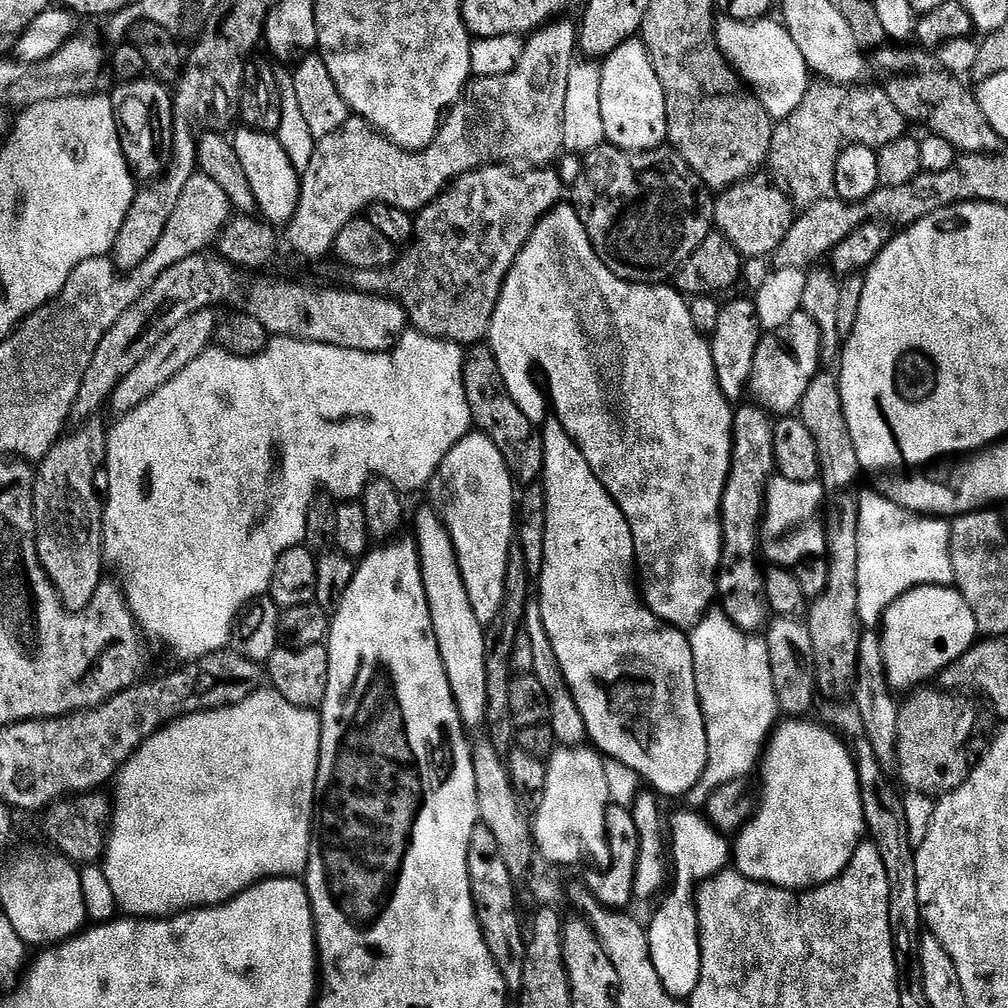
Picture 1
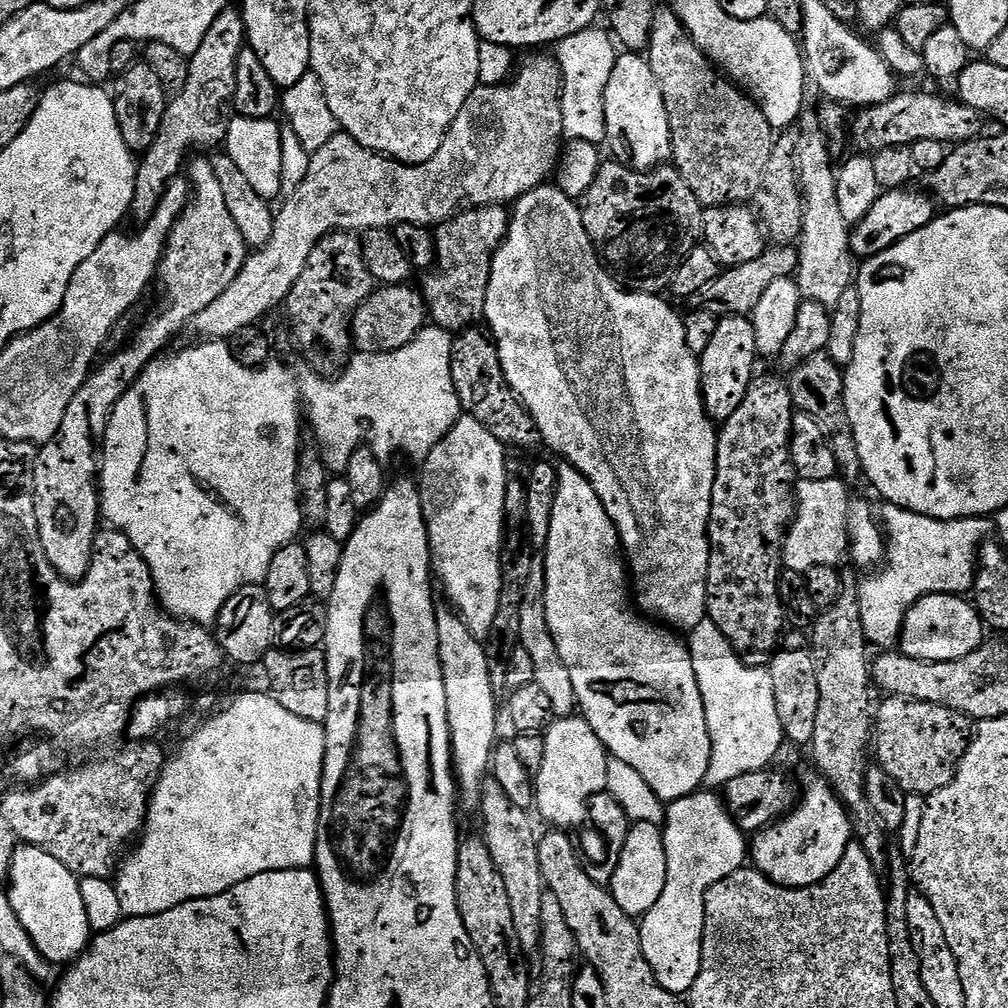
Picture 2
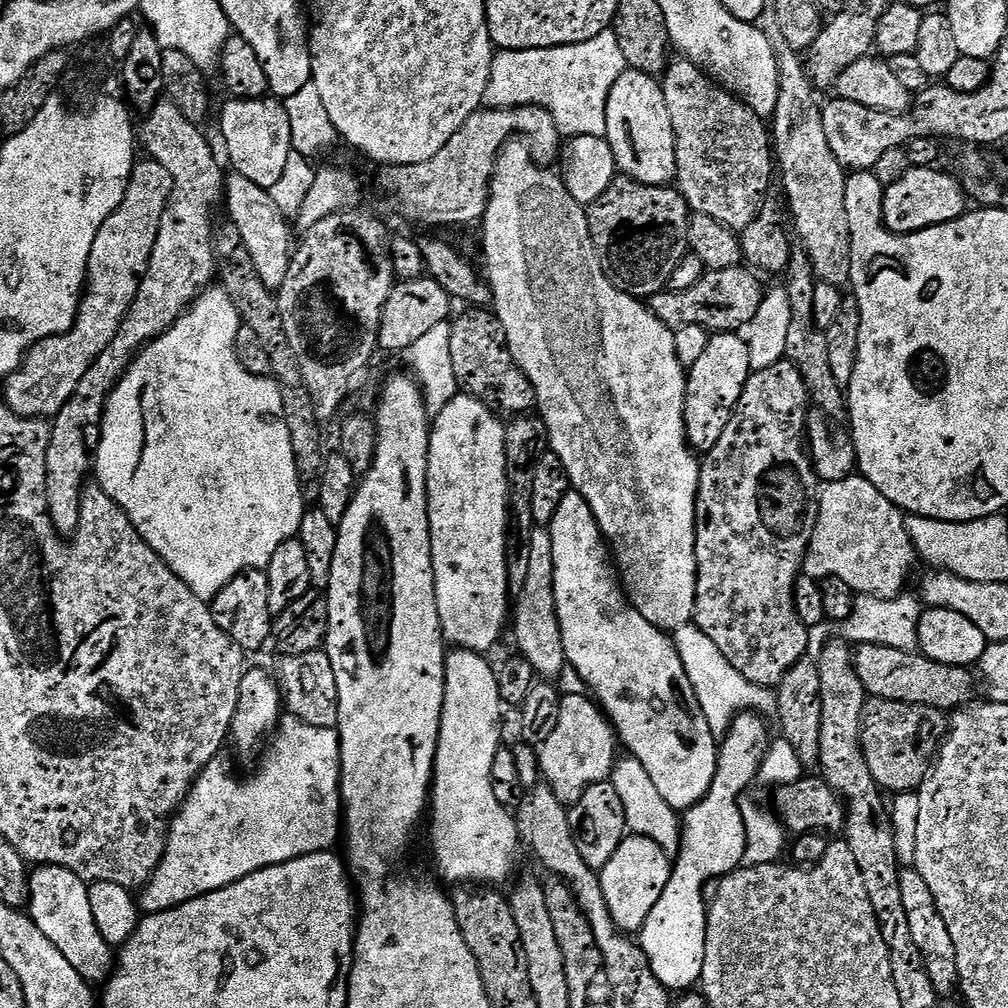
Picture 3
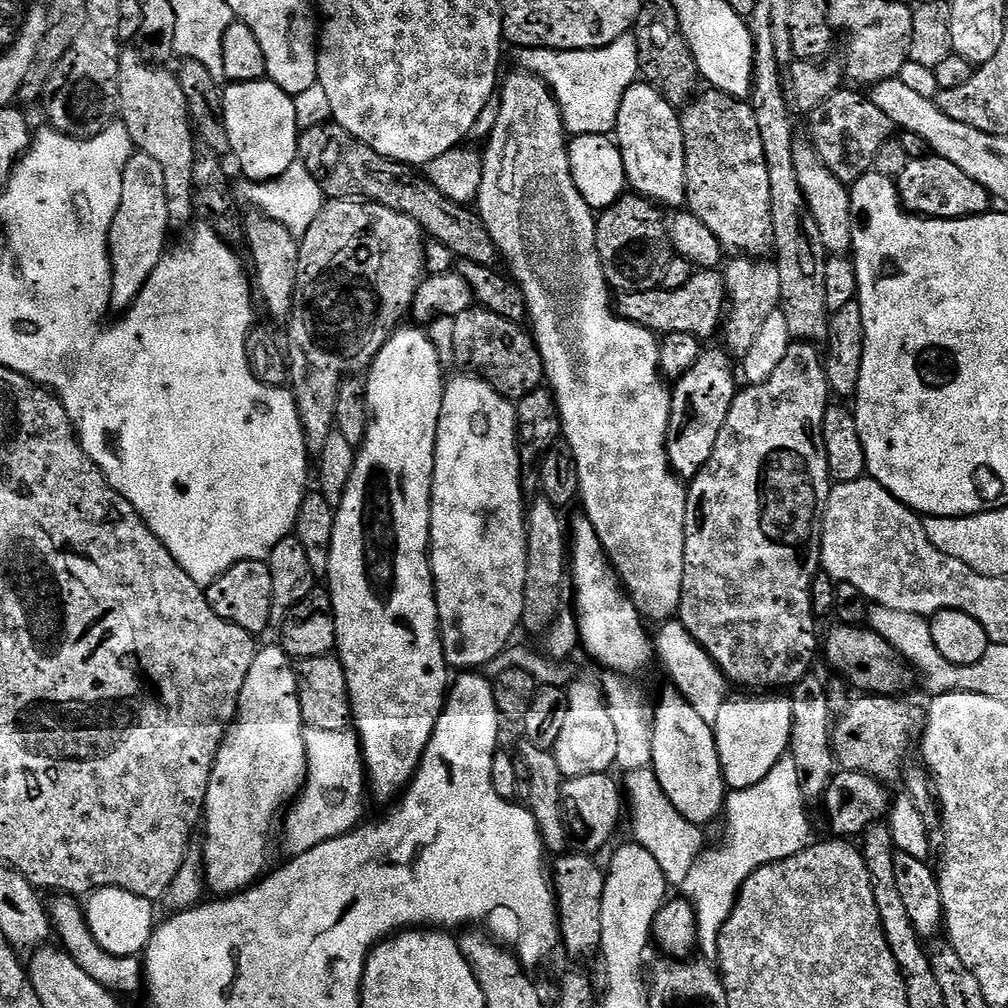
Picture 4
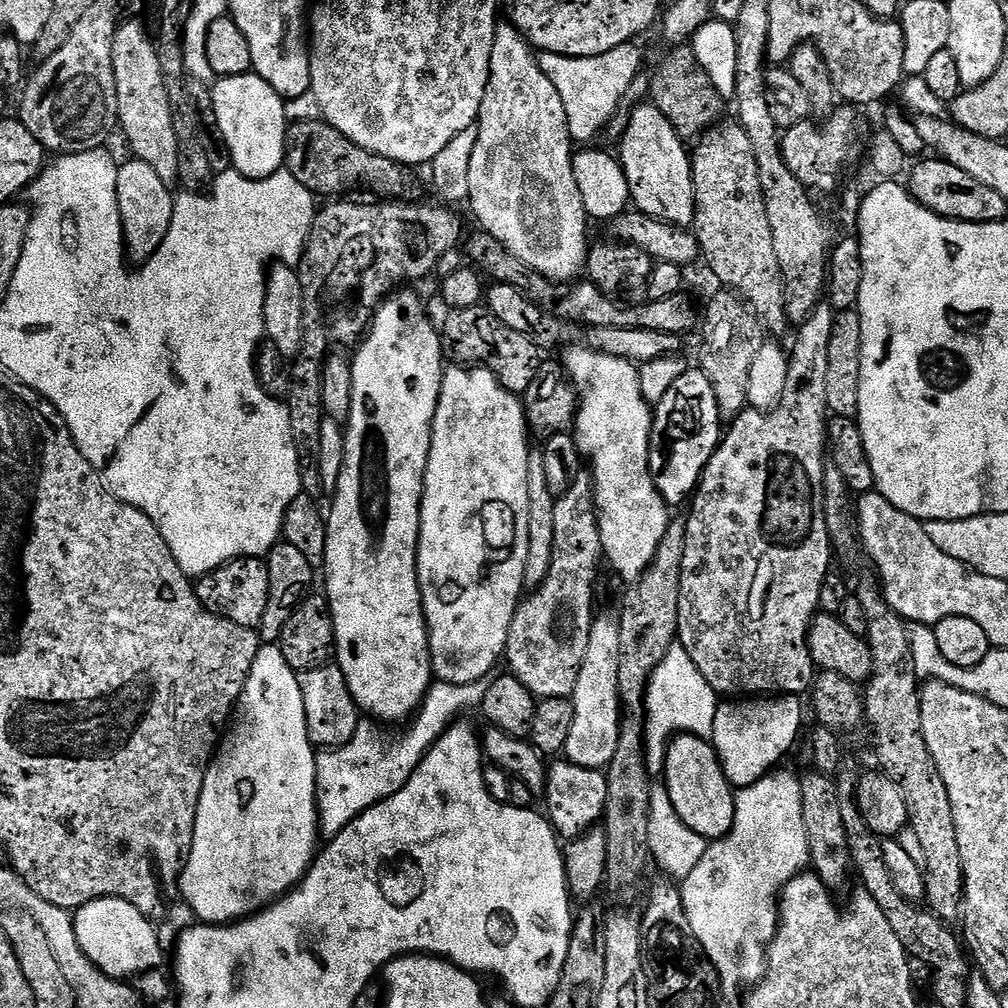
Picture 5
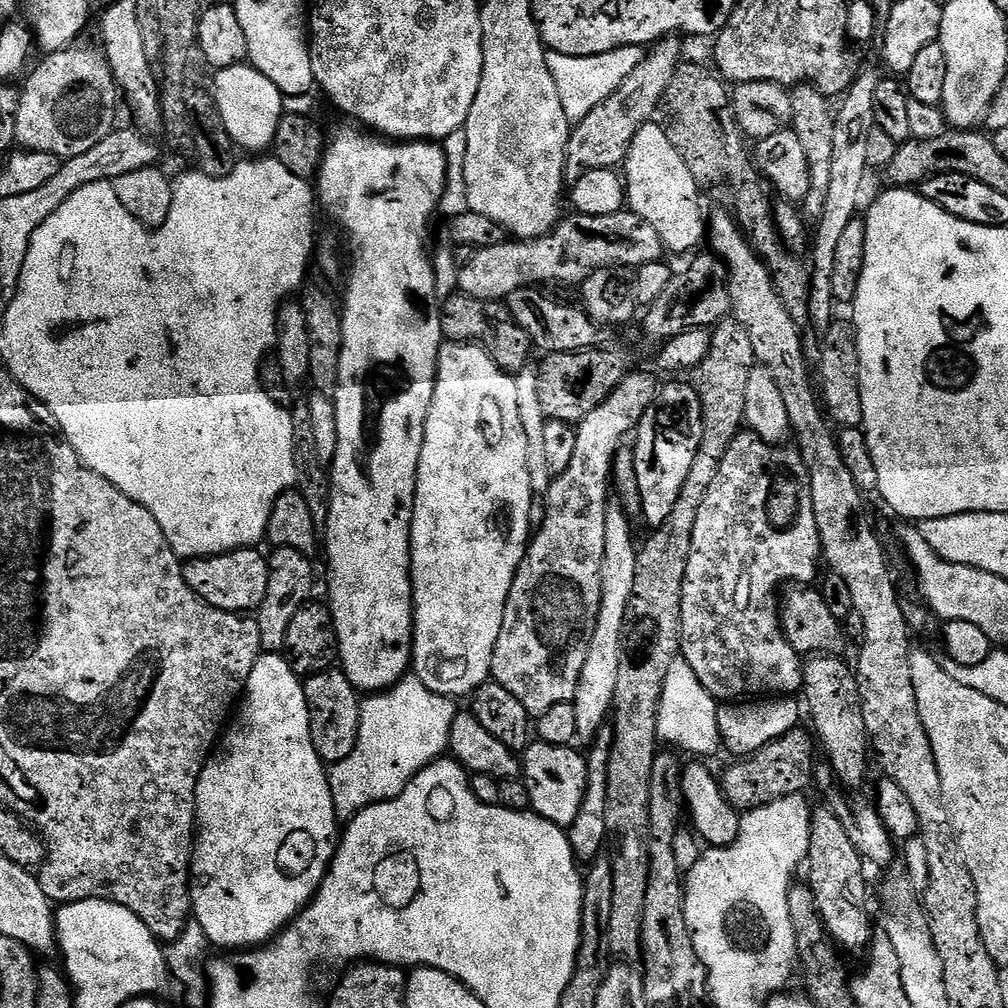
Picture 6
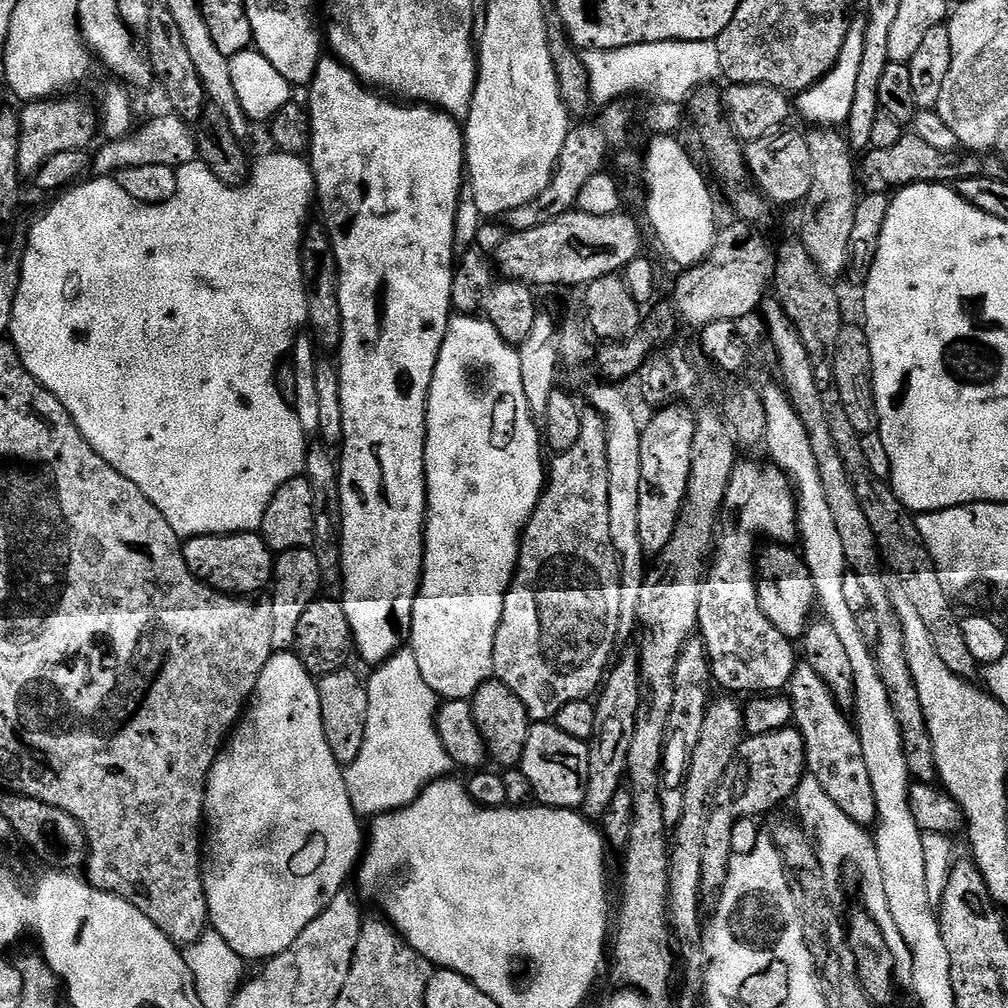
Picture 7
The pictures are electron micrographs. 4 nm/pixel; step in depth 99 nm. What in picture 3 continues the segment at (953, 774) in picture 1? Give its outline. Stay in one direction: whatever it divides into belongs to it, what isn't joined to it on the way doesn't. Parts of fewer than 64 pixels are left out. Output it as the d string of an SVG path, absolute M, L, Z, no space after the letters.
M885 700L875 705L877 708L867 713L862 733L864 761L868 764L870 774L874 774L874 782L885 793L916 792L927 778L930 765L937 755L946 732L946 716L941 709L927 708L917 704L903 704Z

